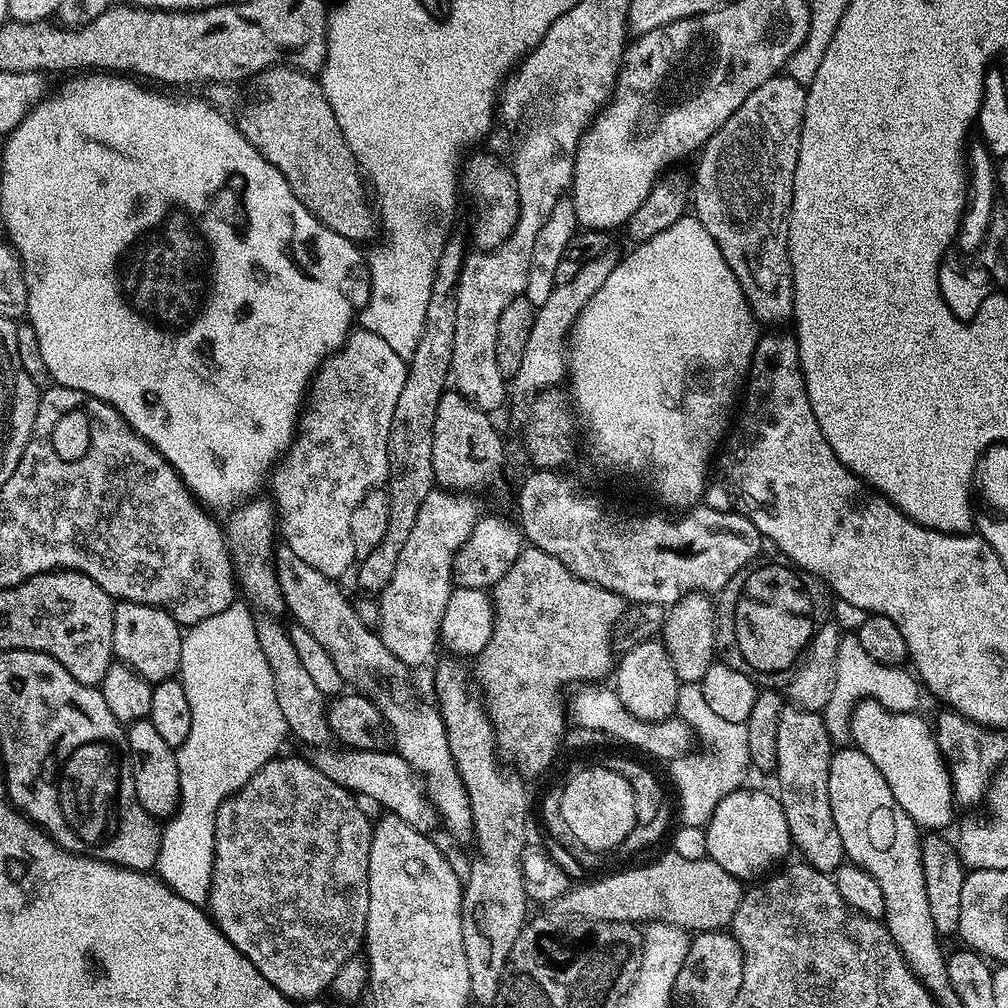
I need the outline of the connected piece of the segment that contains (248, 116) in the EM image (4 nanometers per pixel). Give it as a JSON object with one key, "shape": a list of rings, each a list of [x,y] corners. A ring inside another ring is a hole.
{"shape":[[[277,66],[268,68],[255,77],[256,105],[249,112],[244,112],[238,119],[240,133],[252,143],[266,158],[266,162],[273,164],[286,178],[290,190],[330,230],[342,234],[342,238],[353,242],[360,240],[371,241],[378,232],[378,216],[375,211],[368,209],[368,200],[364,197],[366,180],[360,171],[354,154],[338,126],[338,118],[334,118],[334,110],[330,110],[330,102],[322,90],[319,79],[315,75],[301,72],[291,66]]]}

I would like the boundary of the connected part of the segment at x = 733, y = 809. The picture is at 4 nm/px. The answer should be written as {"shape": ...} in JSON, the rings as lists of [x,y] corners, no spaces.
{"shape":[[[750,788],[736,789],[731,792],[726,798],[720,800],[718,806],[715,808],[714,814],[711,816],[706,827],[706,842],[707,842],[707,855],[714,861],[718,862],[723,869],[726,869],[728,873],[736,877],[739,880],[747,880],[746,878],[752,878],[760,875],[762,872],[767,873],[770,866],[780,861],[788,852],[792,850],[792,838],[789,834],[789,823],[786,822],[785,811],[782,810],[779,799],[772,793],[772,795],[766,792],[760,792],[758,790],[750,790]]]}

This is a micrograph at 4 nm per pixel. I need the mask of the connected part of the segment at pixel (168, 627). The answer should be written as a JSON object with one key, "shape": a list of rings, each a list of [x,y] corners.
{"shape":[[[129,600],[115,605],[112,651],[119,663],[130,665],[142,678],[150,682],[173,679],[180,671],[183,641],[181,625],[166,610]]]}

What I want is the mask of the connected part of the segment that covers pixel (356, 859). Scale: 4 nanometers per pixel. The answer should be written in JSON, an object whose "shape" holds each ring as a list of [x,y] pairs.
{"shape":[[[288,756],[268,760],[266,766],[262,766],[252,775],[247,782],[228,799],[222,802],[222,806],[216,815],[216,830],[214,832],[214,866],[212,867],[212,889],[208,891],[207,907],[210,915],[221,934],[237,948],[266,978],[266,982],[273,984],[283,996],[290,1000],[303,1002],[312,1000],[319,992],[328,992],[336,975],[342,970],[342,966],[361,951],[365,943],[364,931],[368,921],[370,910],[370,890],[368,879],[370,878],[370,846],[372,845],[373,821],[368,821],[368,816],[356,805],[357,797],[347,788],[338,786],[326,774],[322,774],[307,759],[299,760],[296,756]]]}

